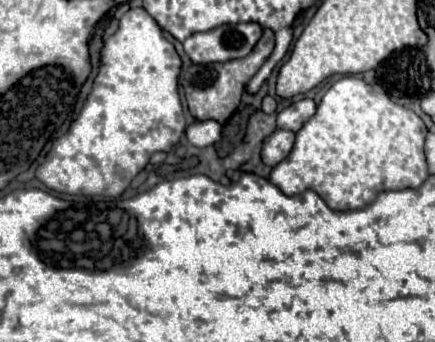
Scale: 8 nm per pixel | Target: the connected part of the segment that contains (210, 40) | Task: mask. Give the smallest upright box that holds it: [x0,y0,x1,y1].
[183,22,263,64]

